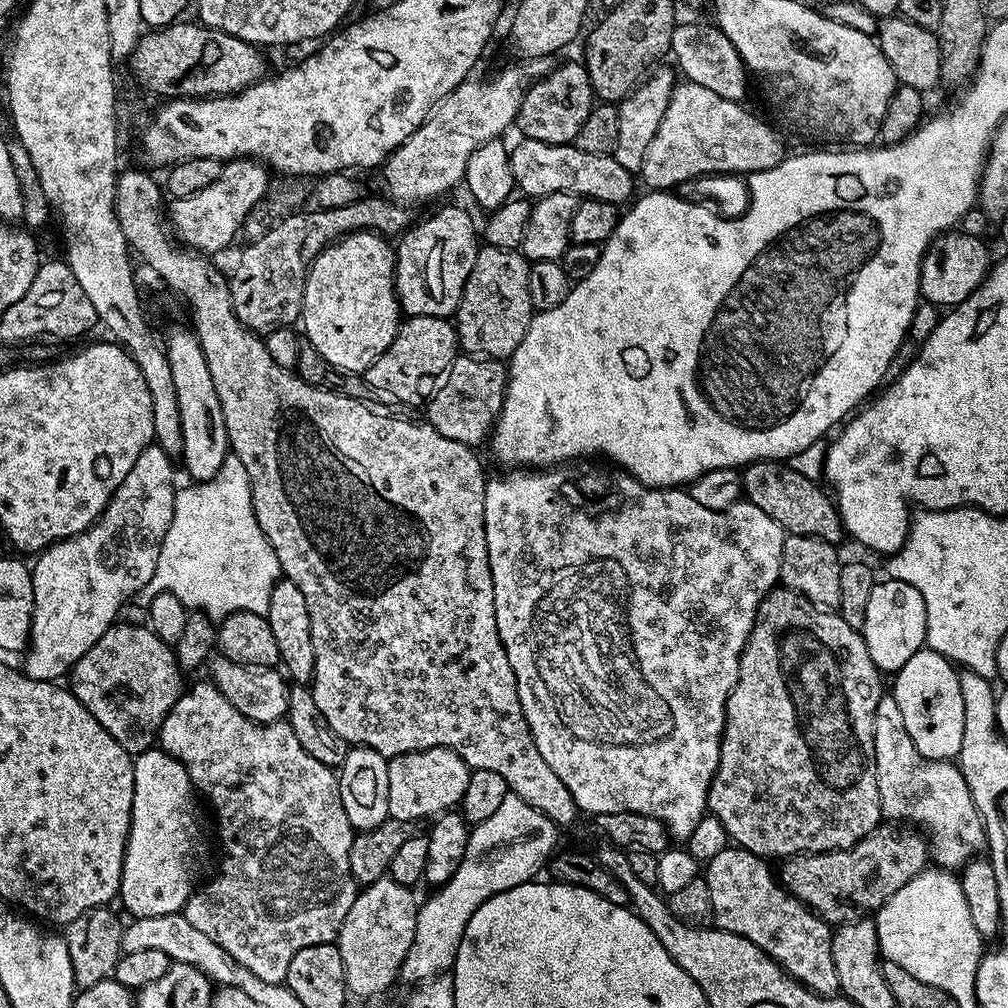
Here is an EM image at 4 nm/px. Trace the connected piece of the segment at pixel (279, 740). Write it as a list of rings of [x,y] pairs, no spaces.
[[[211,682],[196,684],[192,689],[181,691],[176,704],[169,710],[168,716],[162,722],[158,737],[159,747],[166,754],[170,754],[186,770],[192,779],[192,786],[201,797],[204,796],[212,803],[212,812],[216,815],[216,832],[224,839],[224,861],[220,864],[220,873],[209,884],[201,883],[191,898],[185,902],[182,913],[197,930],[202,930],[206,938],[218,942],[238,966],[250,970],[254,978],[262,978],[262,982],[271,984],[283,984],[286,978],[286,970],[290,970],[290,958],[298,954],[298,950],[306,950],[306,946],[318,946],[319,944],[333,943],[339,937],[340,927],[350,914],[350,906],[354,906],[354,898],[358,891],[356,879],[352,877],[350,870],[350,846],[354,830],[350,826],[350,818],[346,818],[346,810],[342,810],[342,798],[340,797],[340,782],[337,773],[328,768],[318,758],[310,758],[302,745],[298,743],[298,737],[288,725],[287,719],[275,720],[273,724],[256,724],[253,720],[247,720],[241,712],[234,710],[230,702],[216,689]]]

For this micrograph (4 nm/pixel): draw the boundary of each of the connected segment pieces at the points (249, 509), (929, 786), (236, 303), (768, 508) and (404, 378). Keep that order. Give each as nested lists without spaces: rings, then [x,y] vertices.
[[[229,452],[214,478],[189,485],[177,489],[174,515],[154,575],[132,596],[131,605],[147,609],[154,597],[168,592],[190,610],[202,611],[217,622],[236,612],[267,615],[268,597],[282,573],[277,555],[254,514],[246,466]]]
[[[891,694],[881,695],[874,710],[874,758],[881,817],[888,822],[903,822],[919,829],[928,841],[930,860],[937,869],[963,869],[969,860],[985,851],[984,819],[978,814],[978,806],[974,806],[970,786],[966,786],[966,778],[962,778],[959,767],[950,760],[928,760],[918,754],[914,742],[908,744],[910,734],[904,736],[906,726],[900,728],[901,716],[902,710],[898,710],[895,698]]]
[[[361,195],[360,199],[341,208],[316,206],[313,212],[293,211],[277,219],[273,228],[264,228],[256,236],[261,235],[257,240],[250,241],[241,250],[232,276],[230,272],[227,277],[230,302],[238,322],[257,334],[295,325],[304,315],[308,267],[320,251],[352,232],[377,232],[385,238],[396,238],[407,232],[414,223],[413,209],[387,195],[379,195]]]
[[[759,460],[744,465],[740,477],[744,487],[743,499],[758,506],[758,510],[763,510],[765,514],[770,514],[770,518],[774,518],[774,522],[778,522],[787,535],[813,536],[827,544],[839,545],[846,533],[833,497],[823,487],[820,489],[806,473],[788,467],[792,466],[778,460]]]
[[[409,316],[396,331],[394,342],[378,354],[378,358],[362,374],[373,393],[389,396],[400,404],[420,404],[426,400],[424,387],[431,380],[439,381],[456,361],[461,351],[456,326],[443,316]]]

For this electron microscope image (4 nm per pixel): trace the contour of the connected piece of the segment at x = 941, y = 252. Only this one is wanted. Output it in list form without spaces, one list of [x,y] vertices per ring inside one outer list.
[[[963,230],[941,232],[933,240],[922,258],[920,267],[920,295],[927,303],[937,306],[955,306],[966,302],[970,294],[988,277],[990,259],[988,248],[980,236],[975,236]]]

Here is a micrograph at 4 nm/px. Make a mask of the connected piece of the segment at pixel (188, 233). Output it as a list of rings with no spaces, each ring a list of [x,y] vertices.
[[[255,158],[227,161],[222,174],[218,174],[218,182],[210,182],[210,186],[198,190],[198,194],[190,194],[185,200],[173,199],[172,205],[167,205],[166,220],[175,239],[183,247],[201,254],[213,254],[230,247],[240,227],[242,230],[253,215],[256,203],[269,195],[268,176],[269,169]]]

